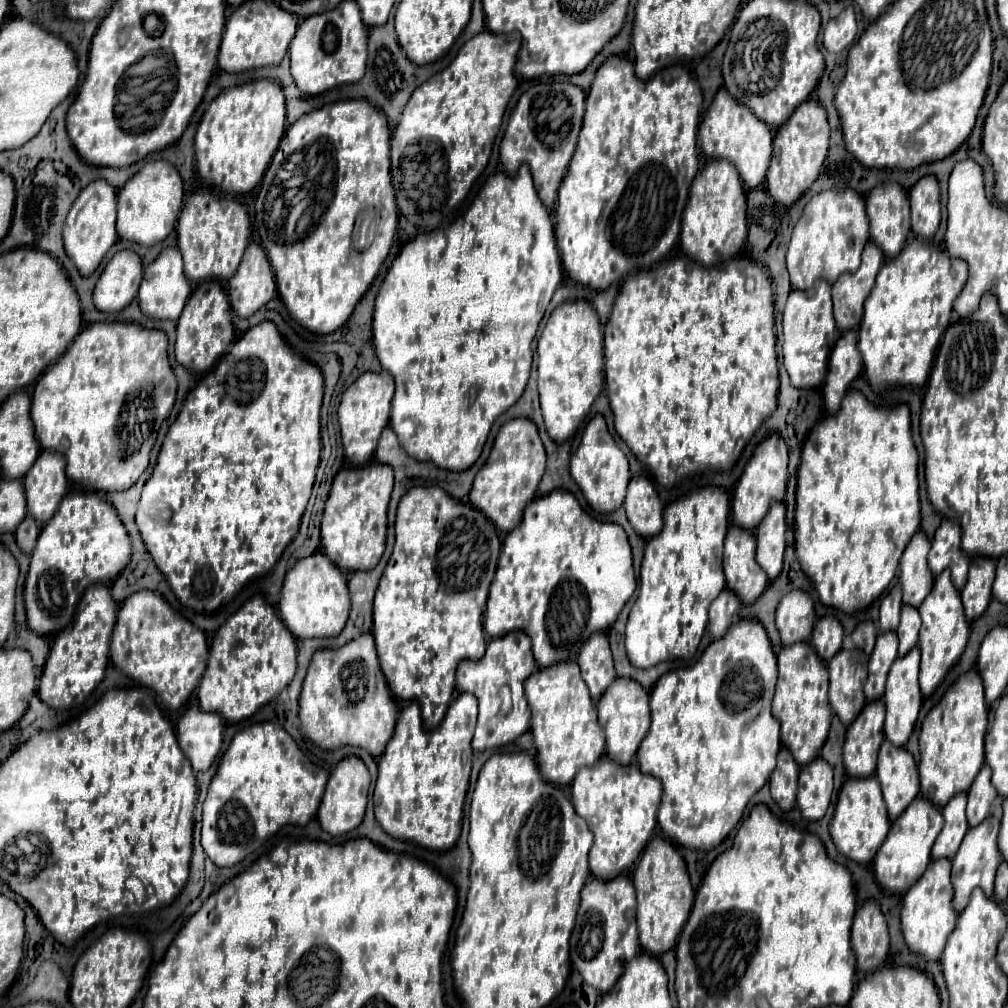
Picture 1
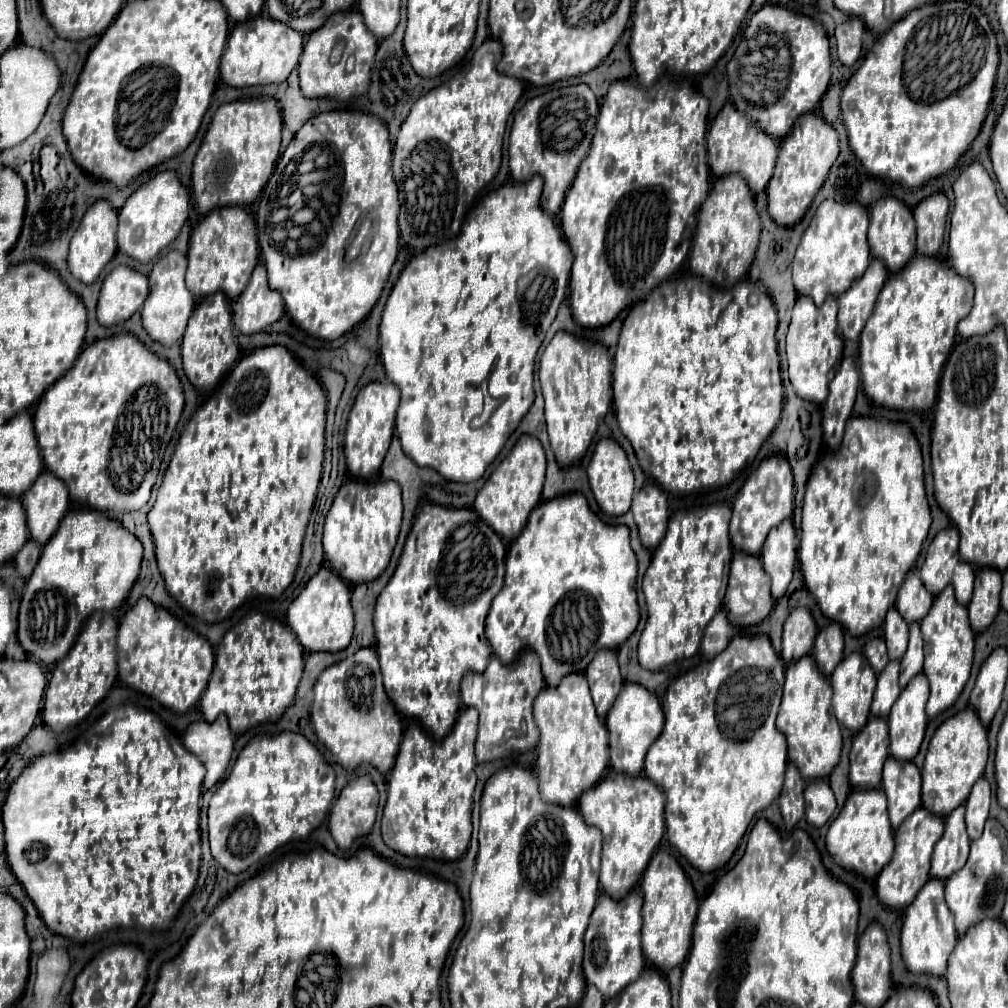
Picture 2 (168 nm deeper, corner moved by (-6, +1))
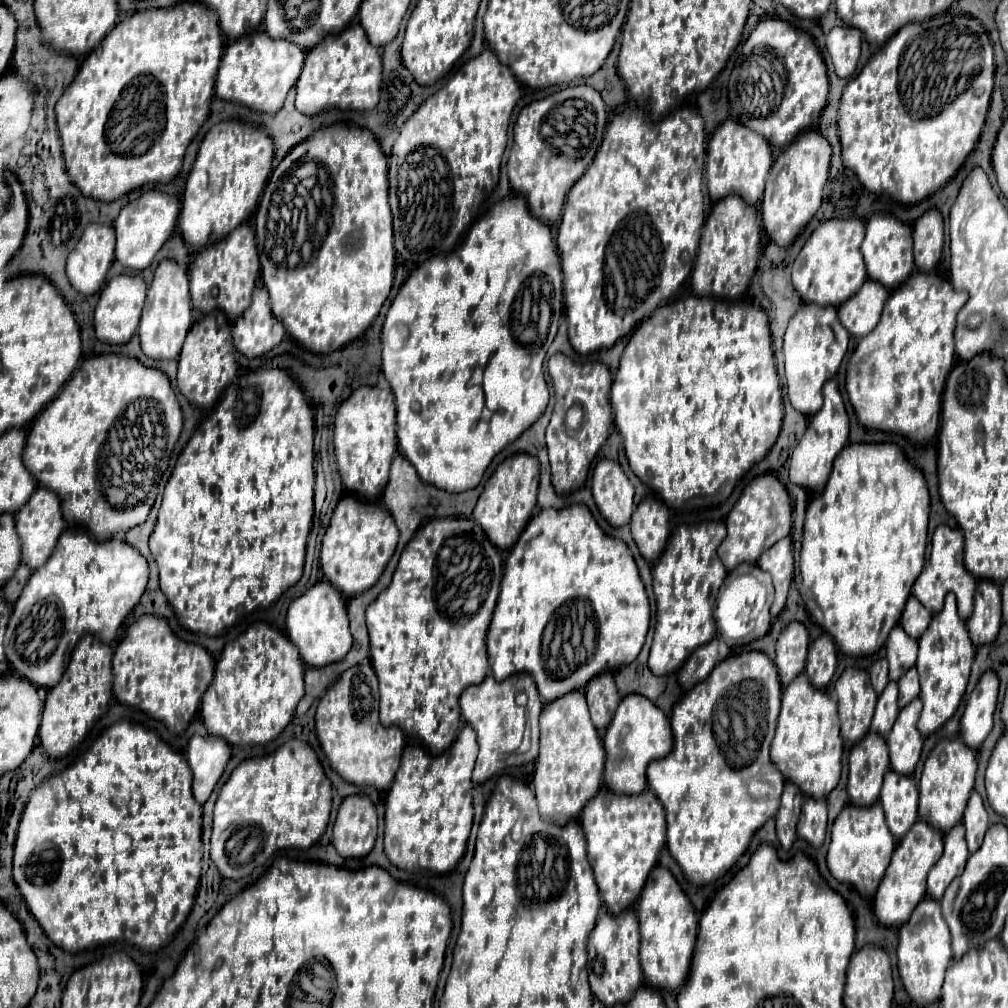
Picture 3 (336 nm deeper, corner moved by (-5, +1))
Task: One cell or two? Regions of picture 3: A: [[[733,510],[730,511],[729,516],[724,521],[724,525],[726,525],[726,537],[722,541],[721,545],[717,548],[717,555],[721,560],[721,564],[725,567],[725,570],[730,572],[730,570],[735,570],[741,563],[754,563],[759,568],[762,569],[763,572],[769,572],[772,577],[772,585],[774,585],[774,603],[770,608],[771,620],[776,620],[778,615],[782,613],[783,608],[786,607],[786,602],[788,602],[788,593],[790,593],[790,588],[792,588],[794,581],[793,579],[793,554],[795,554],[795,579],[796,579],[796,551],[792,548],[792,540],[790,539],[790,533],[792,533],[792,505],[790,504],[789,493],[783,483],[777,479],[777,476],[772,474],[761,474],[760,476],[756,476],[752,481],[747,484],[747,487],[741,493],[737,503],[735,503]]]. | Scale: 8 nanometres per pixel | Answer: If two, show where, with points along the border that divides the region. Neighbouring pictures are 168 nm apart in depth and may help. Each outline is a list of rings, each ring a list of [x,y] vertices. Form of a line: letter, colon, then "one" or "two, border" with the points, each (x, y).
A: two, border (789, 536), (781, 538), (767, 548), (756, 560), (756, 564)

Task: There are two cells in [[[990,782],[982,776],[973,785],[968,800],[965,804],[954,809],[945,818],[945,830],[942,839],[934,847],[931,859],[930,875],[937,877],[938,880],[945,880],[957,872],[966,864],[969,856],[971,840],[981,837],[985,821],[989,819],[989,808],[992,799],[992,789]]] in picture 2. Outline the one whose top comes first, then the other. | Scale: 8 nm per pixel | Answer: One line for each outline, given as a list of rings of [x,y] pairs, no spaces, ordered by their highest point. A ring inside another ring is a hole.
[[[982,776],[973,785],[968,800],[966,800],[966,825],[970,840],[981,837],[985,821],[989,819],[989,808],[992,799],[990,782]]]
[[[966,804],[954,809],[945,818],[942,839],[934,847],[930,875],[945,880],[966,864],[971,845],[965,820]]]

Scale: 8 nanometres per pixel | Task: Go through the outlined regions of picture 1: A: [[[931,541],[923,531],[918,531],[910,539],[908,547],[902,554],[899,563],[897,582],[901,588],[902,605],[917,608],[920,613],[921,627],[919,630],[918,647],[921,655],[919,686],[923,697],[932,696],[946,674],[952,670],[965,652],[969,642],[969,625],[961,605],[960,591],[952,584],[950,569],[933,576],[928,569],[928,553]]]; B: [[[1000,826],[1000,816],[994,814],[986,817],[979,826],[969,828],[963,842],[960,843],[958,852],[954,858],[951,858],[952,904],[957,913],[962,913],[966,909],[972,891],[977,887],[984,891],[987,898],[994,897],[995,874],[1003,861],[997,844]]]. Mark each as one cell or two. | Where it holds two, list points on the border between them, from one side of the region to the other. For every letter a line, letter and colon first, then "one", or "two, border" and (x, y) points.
A: two, border (935, 576), (931, 590), (917, 608)
B: one

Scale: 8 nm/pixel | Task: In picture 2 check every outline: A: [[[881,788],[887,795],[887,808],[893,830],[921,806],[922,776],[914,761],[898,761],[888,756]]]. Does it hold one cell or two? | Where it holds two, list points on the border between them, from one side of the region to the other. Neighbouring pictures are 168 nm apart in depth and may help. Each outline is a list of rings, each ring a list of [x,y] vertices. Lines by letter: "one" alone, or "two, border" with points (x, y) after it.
A: one

